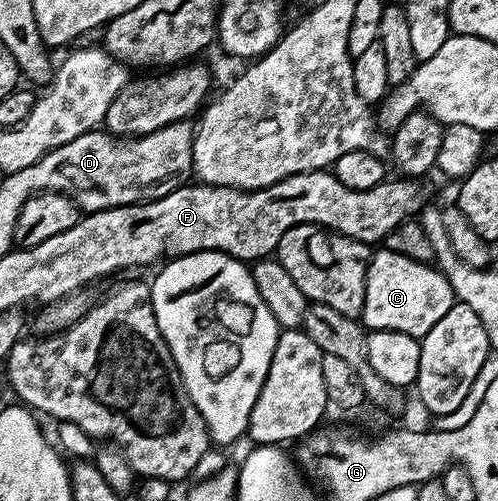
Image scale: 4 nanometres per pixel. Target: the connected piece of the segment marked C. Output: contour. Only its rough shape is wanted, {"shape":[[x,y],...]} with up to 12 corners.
{"shape":[[379,248],[361,322],[421,340],[455,306],[434,265]]}

